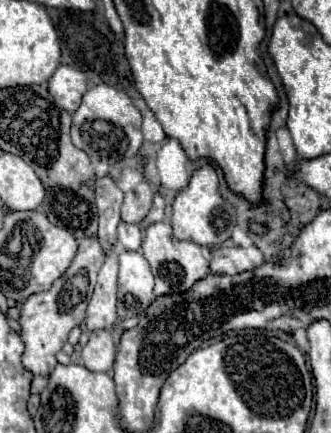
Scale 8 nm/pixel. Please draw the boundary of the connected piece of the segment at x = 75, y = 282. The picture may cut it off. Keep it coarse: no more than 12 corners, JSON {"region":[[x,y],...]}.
{"region":[[78,240],[70,268],[22,306],[22,364],[50,374],[86,316],[106,254]]}

